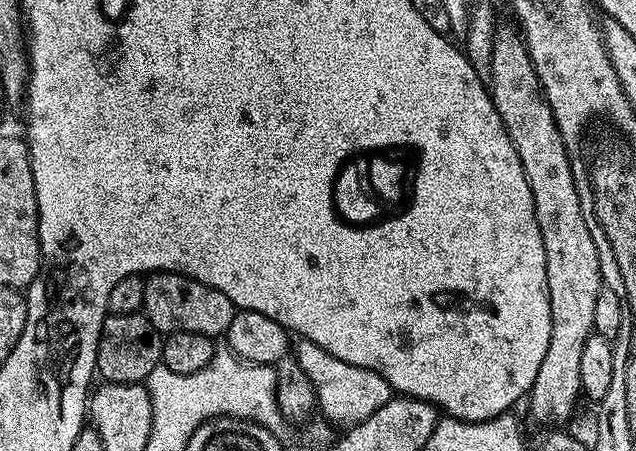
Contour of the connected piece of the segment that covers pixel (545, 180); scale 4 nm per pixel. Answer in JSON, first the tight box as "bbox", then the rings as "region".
{"bbox":[489,27,605,427],"region":[[[499,27],[495,31],[489,92],[497,107],[497,115],[501,115],[501,123],[521,159],[521,167],[525,167],[525,179],[529,179],[529,191],[533,191],[537,227],[541,227],[541,243],[545,243],[545,275],[549,287],[551,330],[549,331],[549,351],[545,351],[545,359],[541,359],[541,371],[537,371],[537,379],[529,394],[531,417],[537,424],[543,425],[541,427],[559,427],[563,425],[562,421],[567,421],[574,415],[575,404],[581,401],[583,352],[585,343],[595,332],[593,311],[595,311],[597,295],[605,286],[601,275],[601,259],[597,255],[597,243],[593,243],[593,235],[585,225],[581,199],[577,195],[571,160],[565,151],[561,131],[557,131],[553,111],[545,99],[543,88],[537,79],[537,71],[529,59],[523,38],[520,37],[518,28],[510,28]]]}

